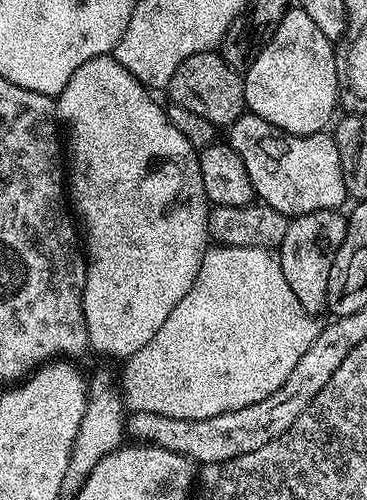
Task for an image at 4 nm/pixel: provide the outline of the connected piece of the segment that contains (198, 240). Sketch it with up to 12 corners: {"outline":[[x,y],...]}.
{"outline":[[113,55],[57,98],[89,346],[132,357],[209,248],[199,153]]}

